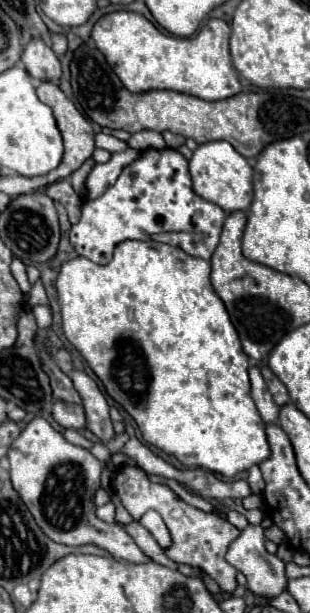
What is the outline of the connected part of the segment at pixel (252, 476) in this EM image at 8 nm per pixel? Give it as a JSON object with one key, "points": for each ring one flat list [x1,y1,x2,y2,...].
{"points":[[253,465,253,467,249,469,249,477,247,477,247,481,249,481,249,487,251,487,251,491,253,491,255,495,261,495,261,493,265,491,265,481,263,481,261,471,259,471,257,465]]}

